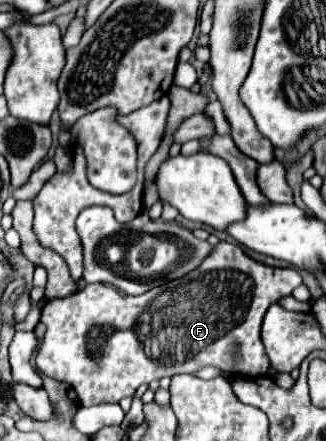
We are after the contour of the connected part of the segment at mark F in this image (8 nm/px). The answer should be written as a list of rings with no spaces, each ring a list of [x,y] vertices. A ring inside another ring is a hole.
[[[220,241],[200,269],[194,269],[176,281],[154,287],[144,295],[130,297],[104,283],[90,283],[74,295],[46,301],[40,321],[48,329],[42,347],[38,349],[36,365],[48,377],[70,383],[76,389],[82,407],[90,407],[100,401],[118,403],[124,397],[132,397],[144,383],[148,385],[150,381],[180,373],[196,373],[208,365],[248,377],[266,375],[270,369],[270,359],[260,341],[260,323],[252,321],[252,317],[264,317],[274,301],[290,295],[298,285],[300,275],[294,269],[264,265],[248,257],[240,245]],[[140,331],[148,331],[148,335],[154,337],[154,359],[148,357],[146,347],[140,341],[146,339],[146,333],[142,335]]]

